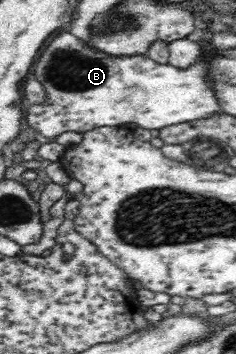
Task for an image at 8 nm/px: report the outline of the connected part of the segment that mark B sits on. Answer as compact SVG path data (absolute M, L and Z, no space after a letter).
M59 33L53 39L47 39L41 51L43 53L39 53L33 63L33 77L43 86L45 97L41 103L31 103L26 119L35 133L40 133L47 139L55 139L65 131L84 134L96 127L129 127L129 123L143 129L160 130L177 123L203 119L215 111L220 111L215 93L205 78L202 58L187 69L179 69L169 63L157 63L145 55L109 55L93 49L90 42L81 41L71 33Z

